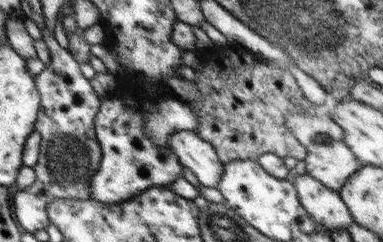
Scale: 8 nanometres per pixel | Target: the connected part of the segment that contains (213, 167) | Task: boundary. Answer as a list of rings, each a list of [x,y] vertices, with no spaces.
[[[179,129],[171,133],[169,147],[177,154],[181,165],[195,173],[200,185],[217,188],[224,163],[210,143],[193,130]]]

